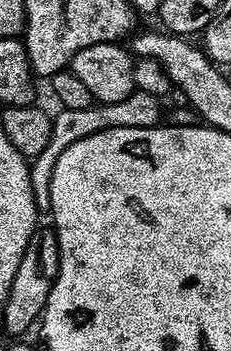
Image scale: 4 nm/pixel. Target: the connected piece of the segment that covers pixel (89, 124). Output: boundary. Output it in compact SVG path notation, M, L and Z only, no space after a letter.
M135 90L125 97L125 101L113 101L112 103L95 103L87 109L62 108L54 112L49 133L49 145L37 153L35 159L30 160L31 184L33 185L33 197L40 212L47 213L51 210L51 198L49 197L49 185L51 184L51 170L57 165L57 157L73 145L73 141L81 141L81 137L93 137L93 133L105 129L145 129L146 127L158 127L163 115L163 107L160 96L153 93Z

